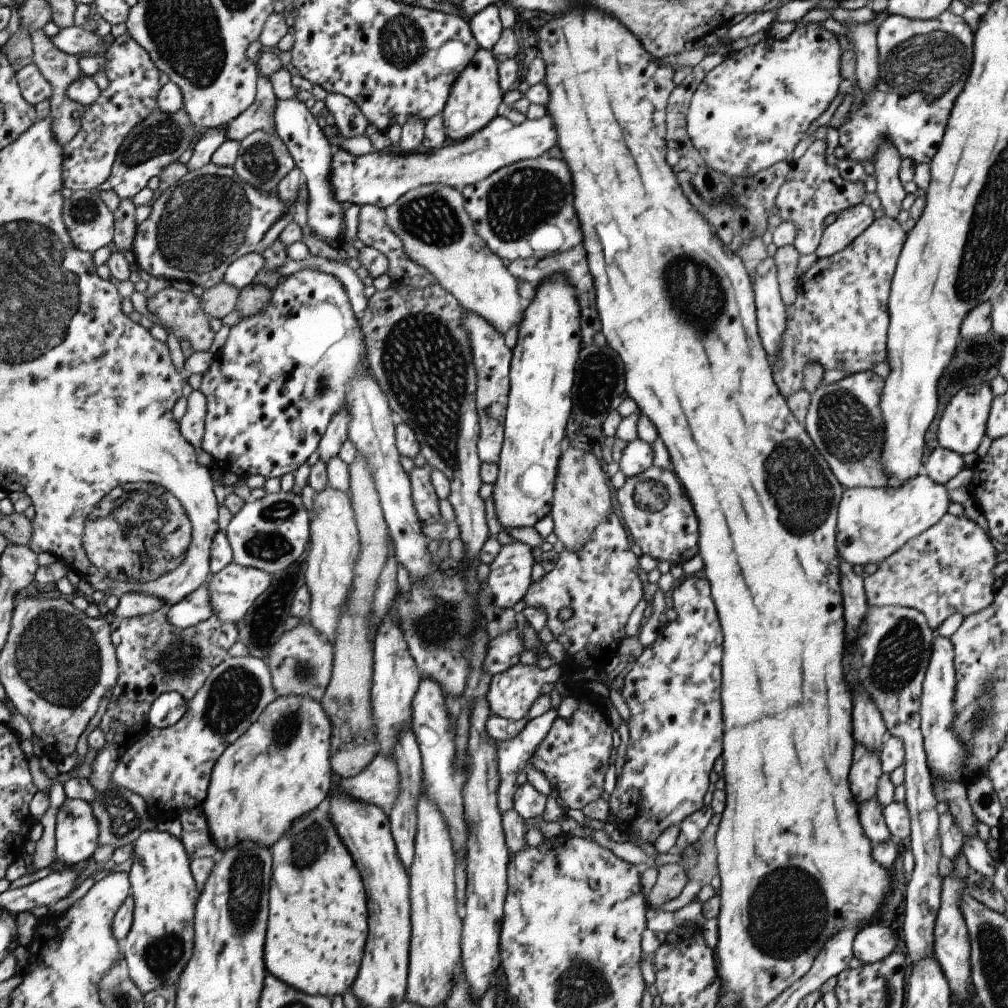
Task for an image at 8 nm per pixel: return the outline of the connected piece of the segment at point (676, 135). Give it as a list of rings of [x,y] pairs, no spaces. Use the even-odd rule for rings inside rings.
[[[719,45],[715,48],[713,54],[705,55],[695,66],[687,69],[686,76],[679,85],[675,85],[668,100],[666,101],[666,117],[664,123],[666,126],[665,140],[667,148],[675,149],[679,153],[676,164],[679,164],[679,170],[673,166],[677,172],[677,180],[681,184],[681,190],[685,192],[689,204],[695,208],[713,225],[716,230],[717,238],[733,252],[737,252],[750,238],[759,237],[767,226],[767,216],[775,209],[774,200],[781,184],[785,180],[785,175],[789,170],[789,161],[779,161],[767,168],[761,169],[753,176],[734,177],[725,176],[720,172],[715,172],[712,168],[706,167],[702,158],[693,148],[686,133],[686,114],[693,92],[696,91],[697,84],[703,80],[703,77],[718,64],[723,62],[727,55],[734,51],[733,45]]]

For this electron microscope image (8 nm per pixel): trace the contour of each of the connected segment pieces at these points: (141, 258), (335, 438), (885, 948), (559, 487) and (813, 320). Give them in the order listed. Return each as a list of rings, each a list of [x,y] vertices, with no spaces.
[[[209,161],[201,168],[187,171],[179,180],[171,187],[165,189],[160,193],[159,197],[151,204],[151,210],[149,215],[137,225],[135,229],[135,236],[132,242],[132,254],[134,256],[134,262],[141,269],[150,274],[150,276],[160,276],[165,280],[183,280],[191,285],[201,286],[206,289],[222,281],[225,269],[237,258],[243,255],[253,253],[259,246],[258,242],[263,238],[265,231],[275,222],[279,220],[288,210],[293,212],[293,202],[291,204],[284,203],[279,197],[276,191],[260,191],[250,184],[247,184],[238,174],[235,174],[233,167],[217,166],[213,161]]]
[[[341,409],[331,416],[325,432],[321,435],[318,442],[319,461],[326,462],[338,454],[343,442],[345,442],[350,414]]]
[[[877,921],[869,922],[859,928],[851,941],[852,956],[863,965],[883,960],[894,951],[895,936],[888,927],[881,926]]]
[[[568,445],[562,448],[557,459],[550,515],[552,532],[565,549],[576,551],[589,540],[597,523],[612,512],[609,500],[613,495],[606,473],[603,473],[599,460],[590,451]]]
[[[887,216],[873,219],[873,222],[865,228],[859,236],[856,236],[849,244],[846,244],[845,248],[842,248],[839,252],[836,252],[831,256],[817,258],[810,268],[806,270],[806,272],[798,276],[794,301],[790,305],[784,305],[785,324],[783,332],[780,336],[780,341],[778,342],[778,347],[776,348],[776,352],[779,357],[775,357],[774,361],[770,364],[770,371],[772,372],[774,383],[776,384],[780,395],[784,399],[798,391],[803,367],[805,367],[808,363],[818,362],[821,365],[821,368],[824,368],[825,371],[835,370],[836,368],[839,370],[844,370],[847,375],[852,375],[853,373],[859,371],[869,371],[874,364],[877,364],[877,362],[885,362],[887,356],[886,332],[889,324],[887,299],[889,296],[892,274],[894,273],[894,268],[896,267],[896,260],[899,256],[905,237],[906,232],[901,230],[901,226],[895,219]]]

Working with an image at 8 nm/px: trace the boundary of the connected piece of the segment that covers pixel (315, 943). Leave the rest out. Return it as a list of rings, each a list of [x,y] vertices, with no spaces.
[[[325,797],[317,808],[295,820],[289,832],[285,832],[269,848],[272,869],[268,884],[268,918],[263,958],[267,974],[277,980],[309,996],[331,998],[344,994],[347,988],[351,988],[356,977],[368,933],[368,912],[360,874],[330,823],[327,807],[328,797]]]

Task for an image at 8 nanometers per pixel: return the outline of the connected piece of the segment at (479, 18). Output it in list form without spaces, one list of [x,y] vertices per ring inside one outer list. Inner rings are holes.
[[[487,5],[468,20],[471,34],[482,49],[491,50],[502,31],[497,9],[497,5]]]

